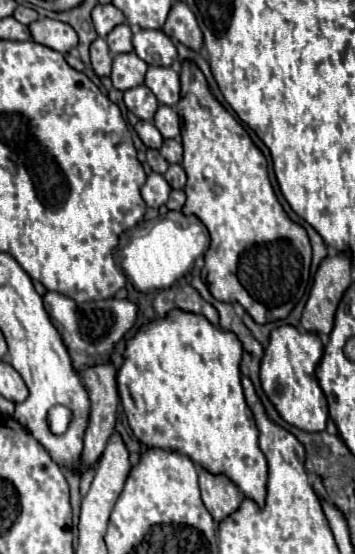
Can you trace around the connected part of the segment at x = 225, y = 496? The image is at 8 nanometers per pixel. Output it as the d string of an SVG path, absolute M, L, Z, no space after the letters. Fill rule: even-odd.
M200 469L198 477L200 477L202 501L216 523L224 521L230 513L238 511L238 505L242 503L242 495L226 477L210 475L204 469Z

